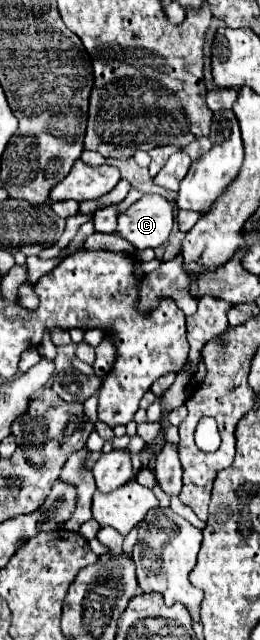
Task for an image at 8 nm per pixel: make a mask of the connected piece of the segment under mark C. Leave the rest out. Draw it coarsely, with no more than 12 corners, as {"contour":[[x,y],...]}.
{"contour":[[144,195],[118,213],[116,233],[156,249],[172,231],[172,205]]}

